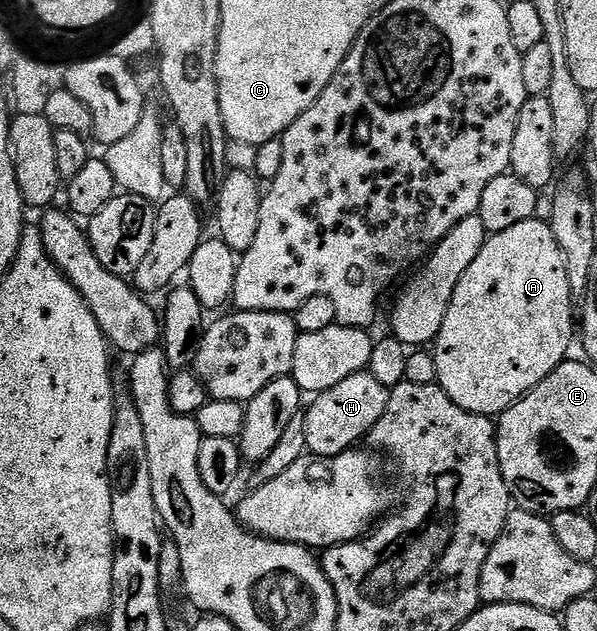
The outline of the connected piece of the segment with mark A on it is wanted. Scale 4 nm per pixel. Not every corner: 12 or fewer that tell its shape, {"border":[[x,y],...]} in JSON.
{"border":[[549,221],[487,237],[432,343],[437,385],[502,415],[567,361]]}

